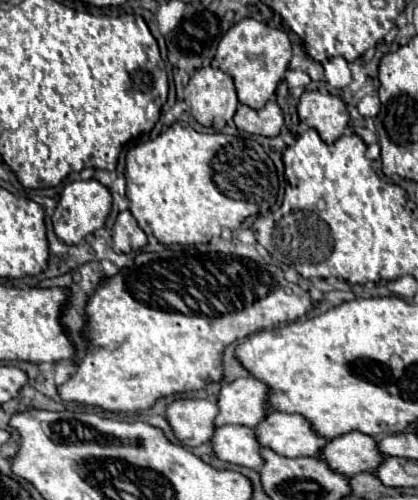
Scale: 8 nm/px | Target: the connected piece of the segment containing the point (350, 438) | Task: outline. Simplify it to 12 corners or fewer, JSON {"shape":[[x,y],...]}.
{"shape":[[361,432],[333,438],[319,458],[345,476],[373,472],[385,456]]}

